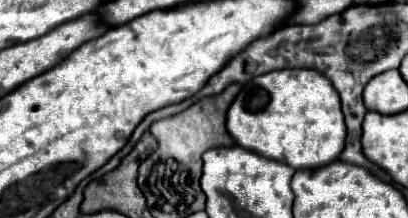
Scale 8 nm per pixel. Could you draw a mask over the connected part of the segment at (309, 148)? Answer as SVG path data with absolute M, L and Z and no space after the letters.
M285 68L257 76L253 84L267 92L265 106L249 110L247 92L243 88L227 112L229 134L239 146L285 162L295 170L323 166L341 156L347 130L339 94L327 76L309 68Z

